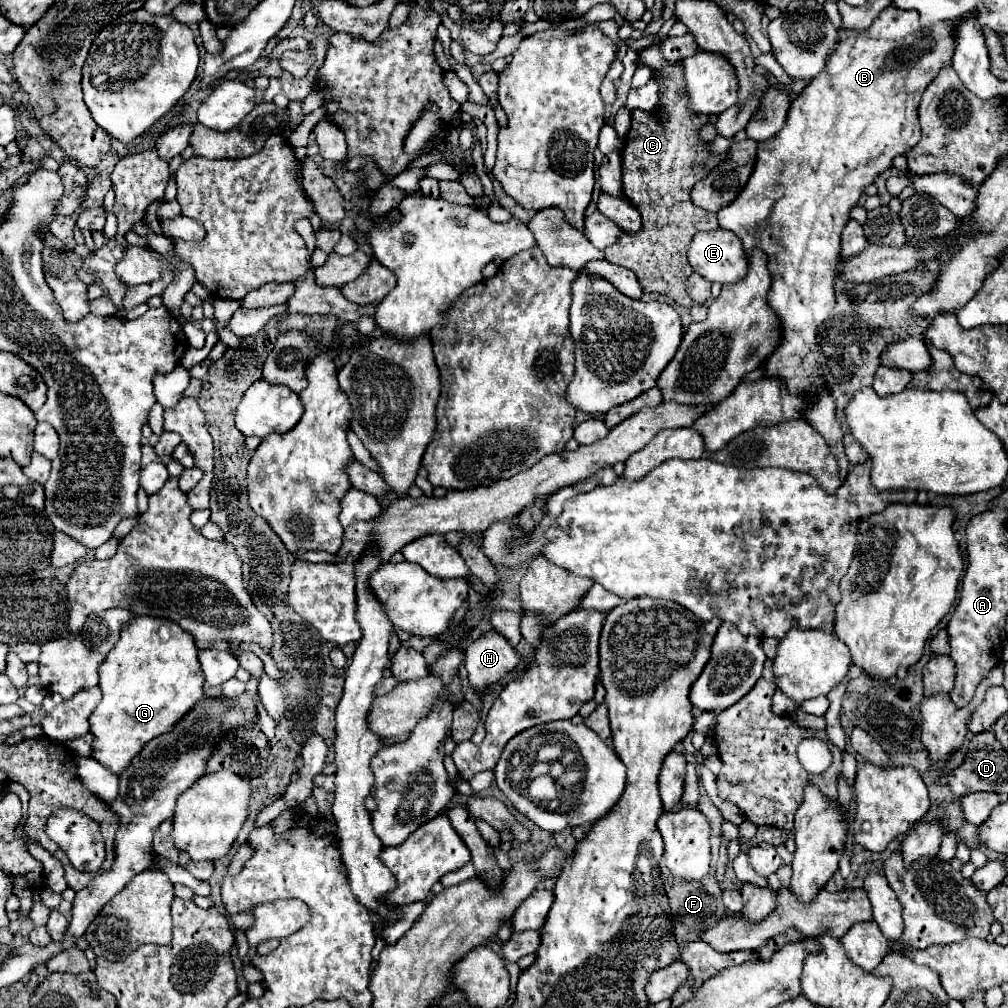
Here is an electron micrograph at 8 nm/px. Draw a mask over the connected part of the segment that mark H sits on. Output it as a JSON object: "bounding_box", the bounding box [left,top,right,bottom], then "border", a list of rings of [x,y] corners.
{"bounding_box":[466,630,518,688],"border":[[[490,630],[466,648],[468,680],[474,688],[484,688],[510,672],[518,660],[516,648],[500,632]]]}

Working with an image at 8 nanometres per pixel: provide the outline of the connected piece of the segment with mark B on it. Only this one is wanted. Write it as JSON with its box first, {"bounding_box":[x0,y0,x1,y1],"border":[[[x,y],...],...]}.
{"bounding_box":[718,8,952,478],"border":[[[884,8],[874,24],[864,34],[838,30],[840,42],[836,52],[828,58],[824,70],[810,80],[808,90],[796,98],[788,110],[786,126],[766,142],[758,142],[754,170],[738,194],[738,198],[718,210],[718,224],[734,232],[750,258],[752,250],[762,250],[768,256],[768,270],[772,286],[768,292],[768,306],[778,314],[782,336],[776,350],[764,360],[762,372],[766,378],[780,378],[792,396],[804,396],[806,406],[800,410],[802,420],[816,428],[828,442],[832,454],[838,458],[840,474],[846,478],[850,462],[842,446],[842,426],[836,416],[836,400],[832,396],[834,376],[830,358],[822,352],[818,328],[836,306],[834,282],[842,268],[840,234],[850,220],[850,210],[860,202],[864,190],[888,168],[892,158],[906,154],[920,142],[918,102],[924,88],[936,78],[944,64],[952,60],[952,30],[944,22],[924,28],[914,10]]]}

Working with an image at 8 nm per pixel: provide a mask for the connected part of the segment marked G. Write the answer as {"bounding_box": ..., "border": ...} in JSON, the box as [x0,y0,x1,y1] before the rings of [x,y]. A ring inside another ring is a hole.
{"bounding_box":[90,616,204,774],"border":[[[134,616],[100,666],[102,700],[90,716],[94,758],[114,774],[126,770],[144,742],[170,730],[204,696],[204,682],[192,634],[168,618]]]}

